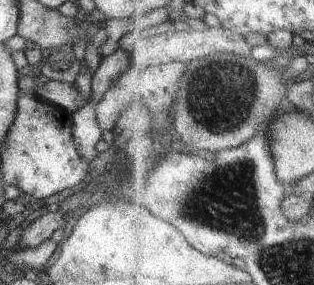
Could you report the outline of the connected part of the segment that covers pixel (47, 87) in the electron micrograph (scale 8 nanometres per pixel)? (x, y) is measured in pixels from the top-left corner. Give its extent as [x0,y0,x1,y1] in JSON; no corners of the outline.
[17,75,85,113]

